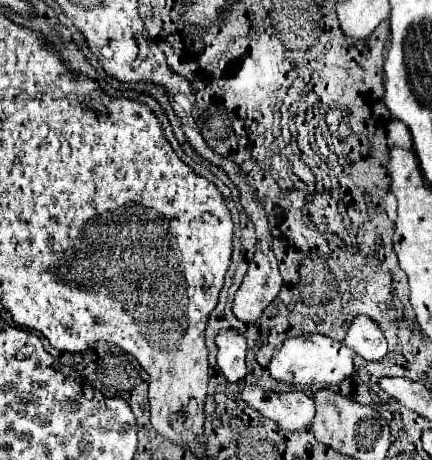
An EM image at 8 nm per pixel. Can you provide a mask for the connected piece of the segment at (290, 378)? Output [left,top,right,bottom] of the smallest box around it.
[269,333,353,385]

